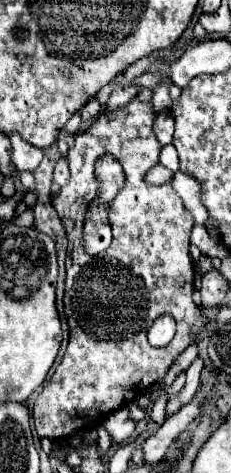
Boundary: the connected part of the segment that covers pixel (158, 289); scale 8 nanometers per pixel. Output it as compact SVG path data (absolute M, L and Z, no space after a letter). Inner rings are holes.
M137 97L131 99L127 105L105 111L99 115L99 119L83 133L75 135L73 147L67 151L69 159L69 171L71 179L61 189L57 197L51 199L59 219L65 225L67 239L69 239L69 261L67 277L65 277L65 317L69 323L69 345L63 355L61 365L55 369L53 377L45 383L43 391L39 393L35 407L33 407L33 421L39 437L49 439L67 439L75 431L89 431L101 421L105 415L109 415L115 407L131 403L135 397L143 395L145 389L159 383L165 373L169 371L173 359L183 353L191 343L191 333L201 335L209 323L205 313L193 303L193 261L189 255L189 235L193 227L191 213L183 207L181 197L175 193L171 185L147 185L145 175L151 167L159 163L161 143L157 141L153 133L153 121L157 113L153 109L151 101L139 101ZM113 153L115 159L123 165L125 171L125 187L113 197L107 217L109 225L113 229L113 243L103 255L89 255L83 247L83 221L87 217L87 209L91 203L99 197L99 185L93 173L93 165L97 161L97 155ZM169 313L177 321L177 333L173 341L167 347L155 349L147 343L147 329L151 327L151 321L155 321L159 315Z

